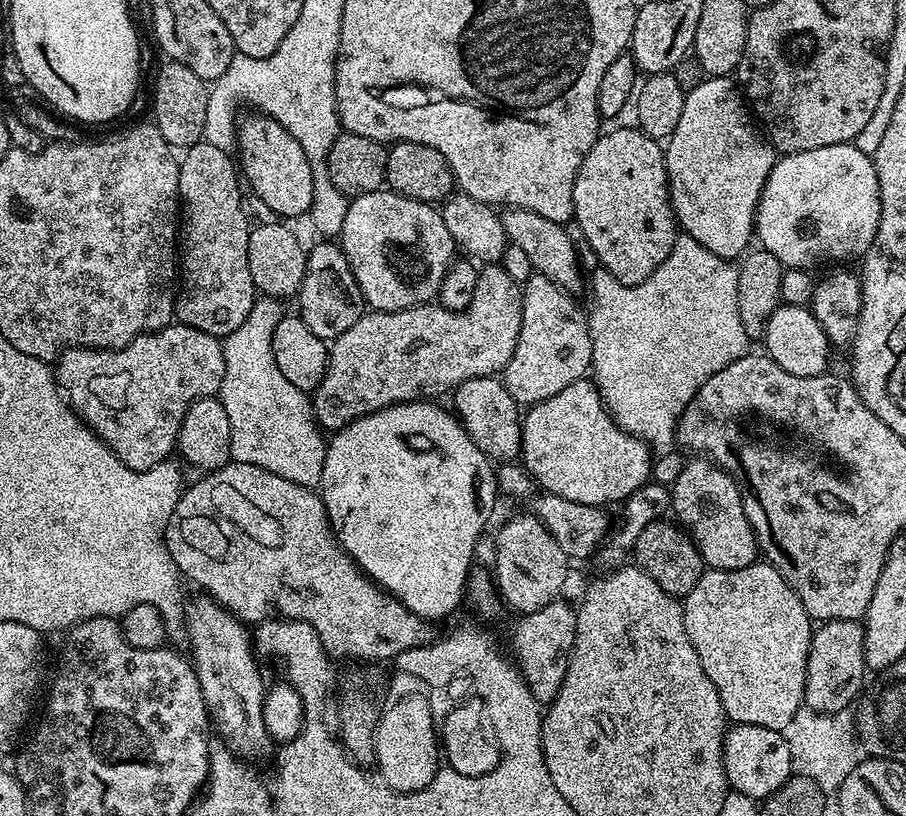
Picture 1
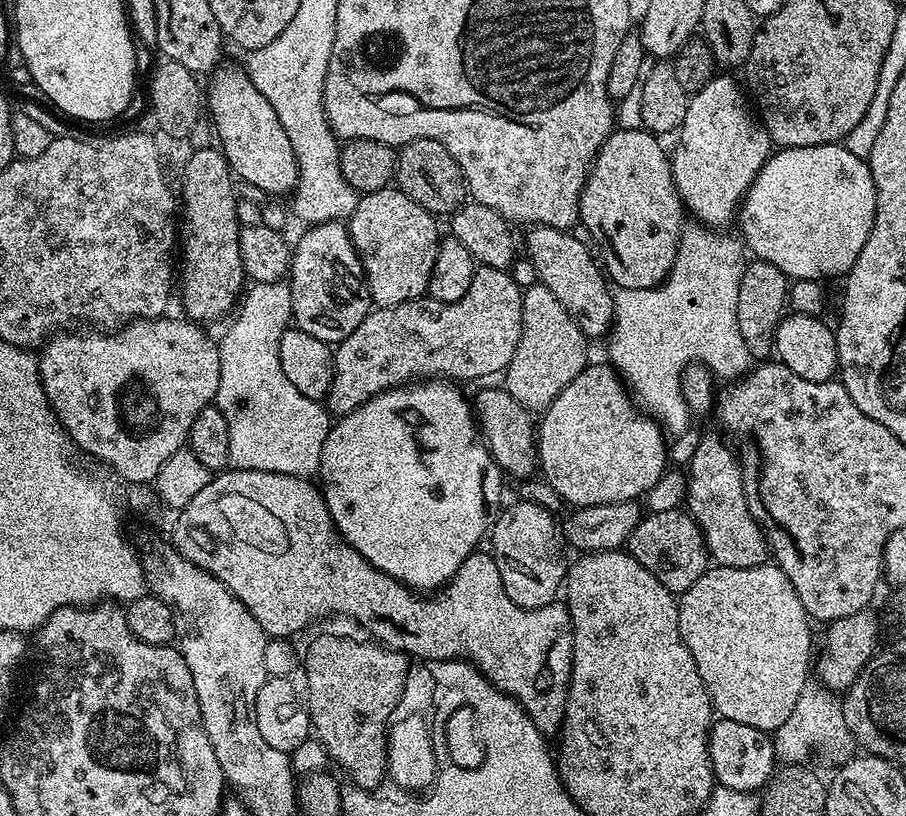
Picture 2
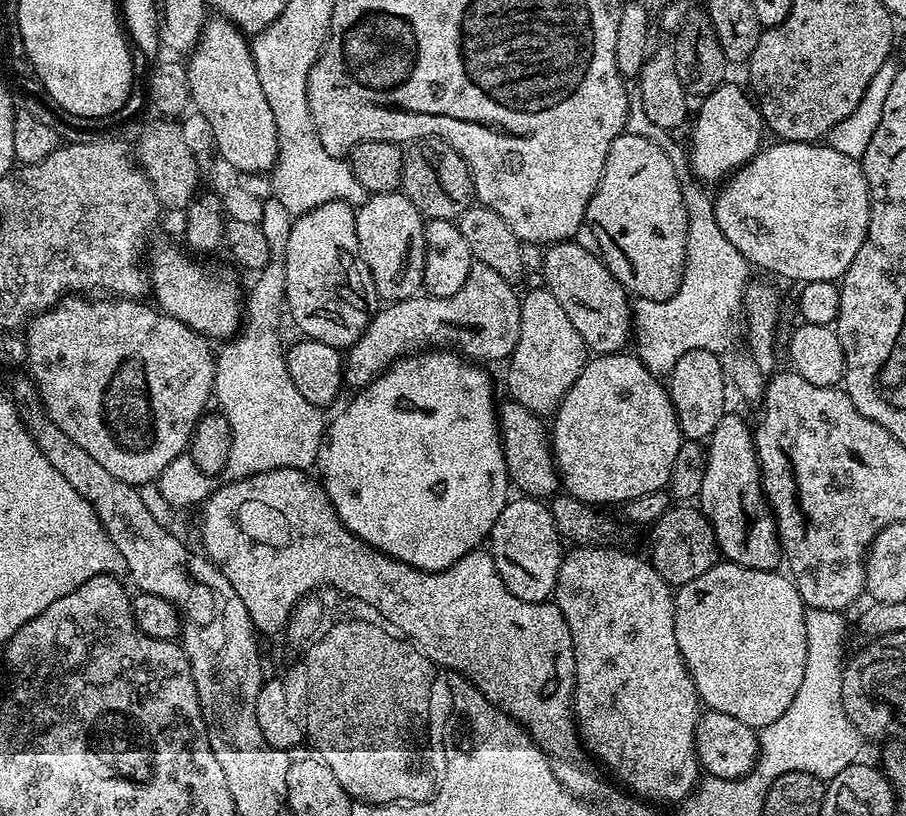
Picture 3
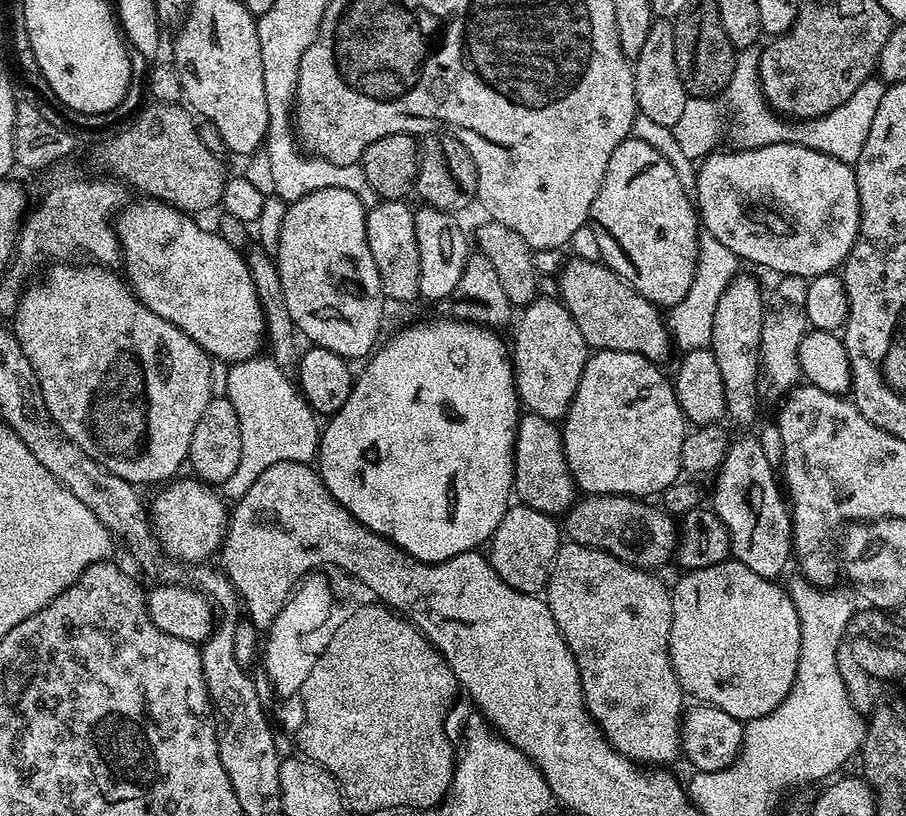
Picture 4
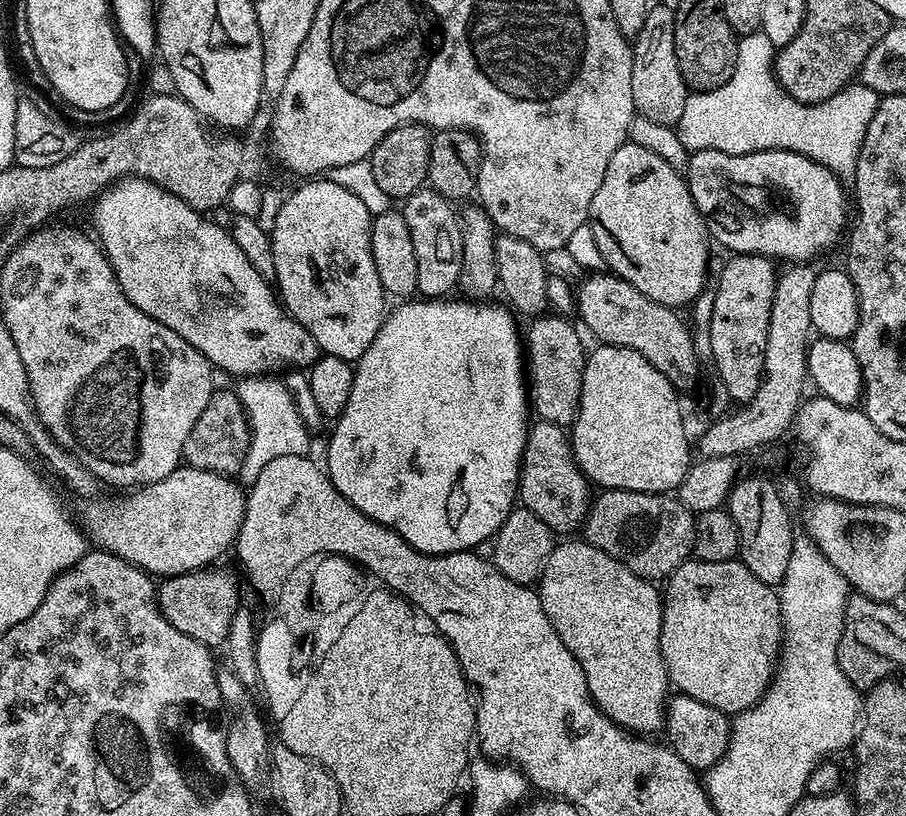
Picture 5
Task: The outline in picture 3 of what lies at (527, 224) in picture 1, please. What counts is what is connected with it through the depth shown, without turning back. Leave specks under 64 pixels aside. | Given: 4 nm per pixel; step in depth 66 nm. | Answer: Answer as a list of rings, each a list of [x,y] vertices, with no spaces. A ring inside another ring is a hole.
[[[575,239],[561,240],[559,244],[549,244],[543,249],[543,287],[558,298],[574,330],[582,334],[582,342],[589,353],[625,351],[634,336],[634,304],[630,293],[619,284],[614,274],[610,274],[603,259],[591,247],[583,248],[576,243]]]

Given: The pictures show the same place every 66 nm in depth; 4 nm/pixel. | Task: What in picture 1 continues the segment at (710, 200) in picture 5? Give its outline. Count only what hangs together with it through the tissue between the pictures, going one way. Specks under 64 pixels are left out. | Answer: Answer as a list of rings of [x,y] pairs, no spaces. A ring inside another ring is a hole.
[[[855,143],[822,146],[818,150],[802,150],[781,155],[766,178],[766,186],[756,207],[755,239],[759,247],[774,254],[785,269],[815,269],[815,264],[828,264],[831,260],[863,258],[878,234],[880,217],[880,191],[878,174],[872,157],[862,154]]]

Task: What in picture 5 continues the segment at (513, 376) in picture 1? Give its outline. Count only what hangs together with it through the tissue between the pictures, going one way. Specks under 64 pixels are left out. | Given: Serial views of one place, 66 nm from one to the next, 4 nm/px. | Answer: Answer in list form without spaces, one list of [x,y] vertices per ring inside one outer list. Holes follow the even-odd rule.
[[[545,314],[529,323],[532,325],[528,332],[526,328],[526,380],[530,385],[531,411],[539,419],[561,426],[570,426],[576,421],[586,359],[586,347],[576,333],[577,325],[572,322],[562,316]]]

